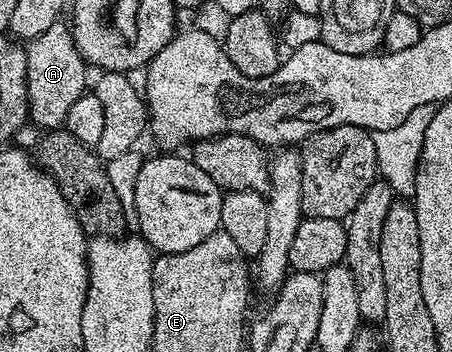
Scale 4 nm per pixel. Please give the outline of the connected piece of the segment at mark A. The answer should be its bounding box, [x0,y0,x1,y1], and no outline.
[26,21,90,129]

